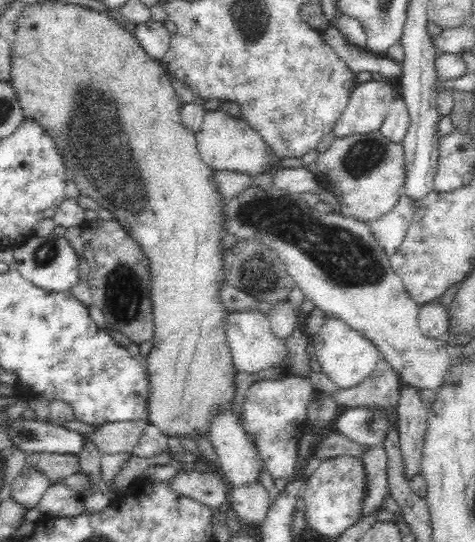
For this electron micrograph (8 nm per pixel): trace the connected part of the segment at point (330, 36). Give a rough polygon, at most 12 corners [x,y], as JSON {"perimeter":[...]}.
{"perimeter":[[328,25],[323,40],[355,74],[380,73],[385,80],[401,75],[402,66],[348,43]]}

